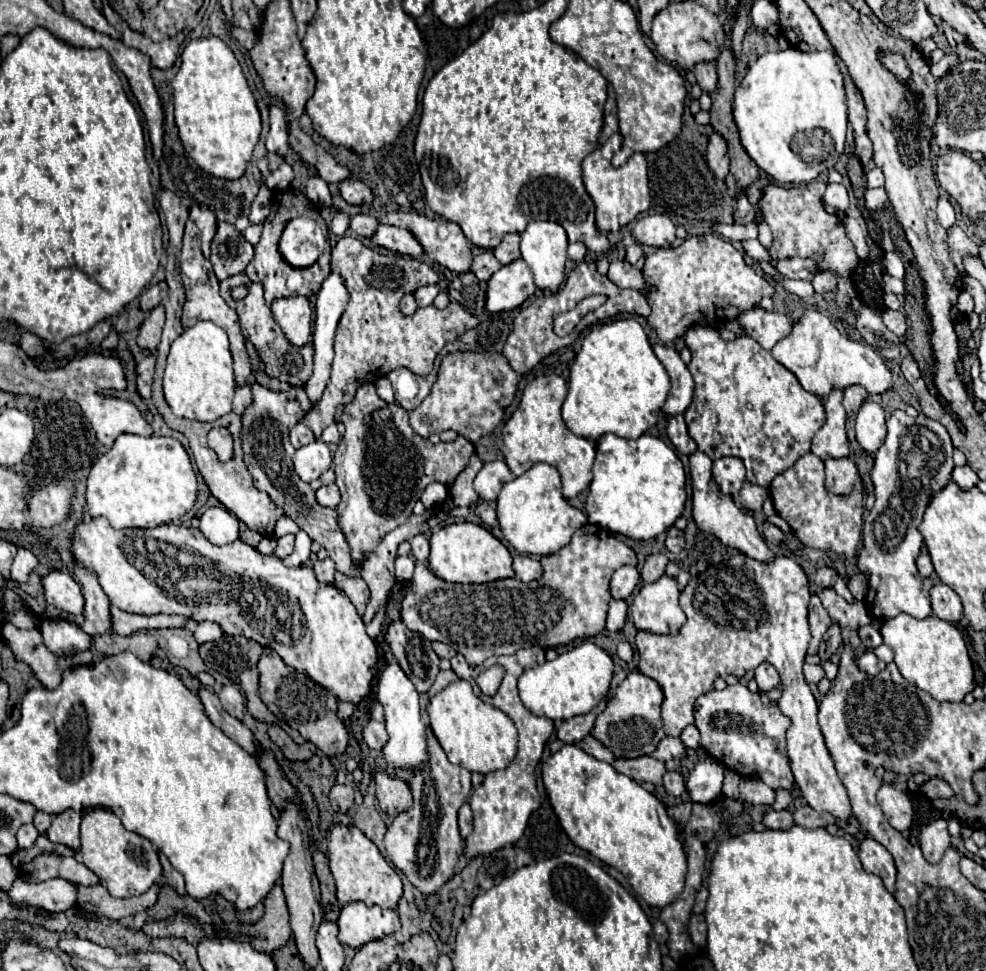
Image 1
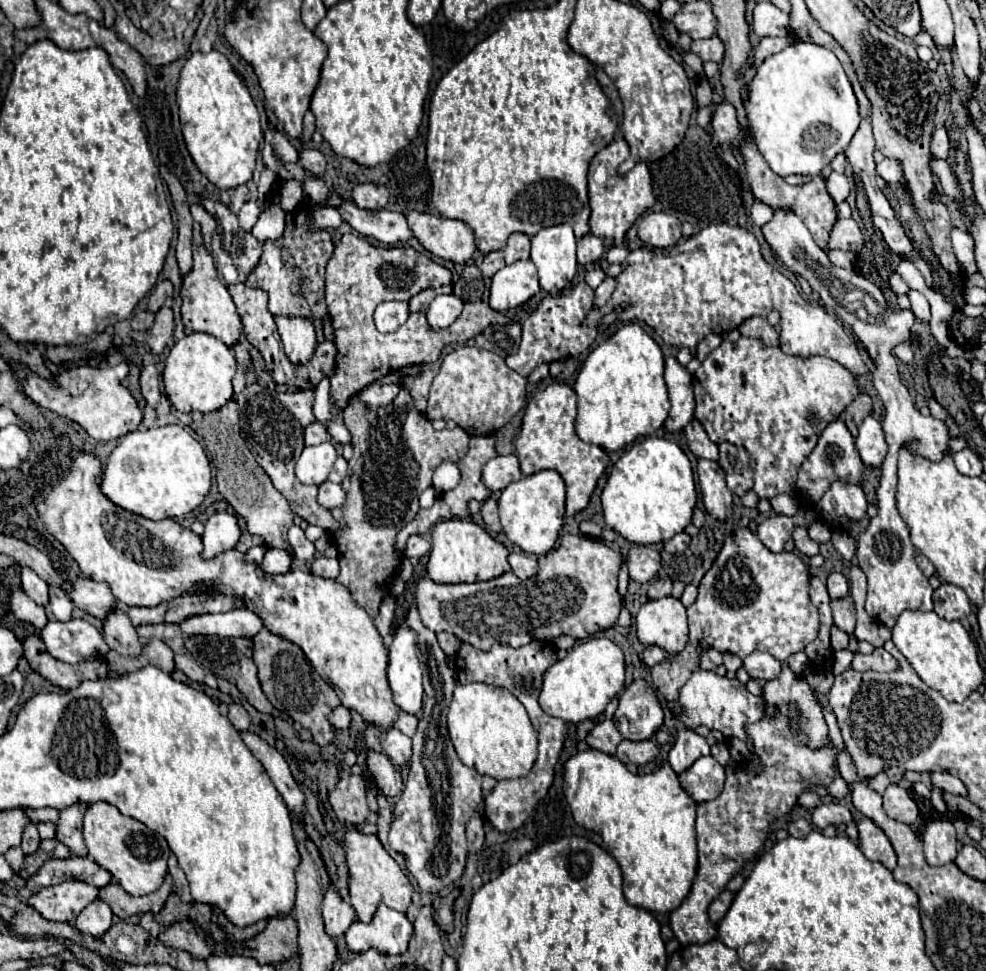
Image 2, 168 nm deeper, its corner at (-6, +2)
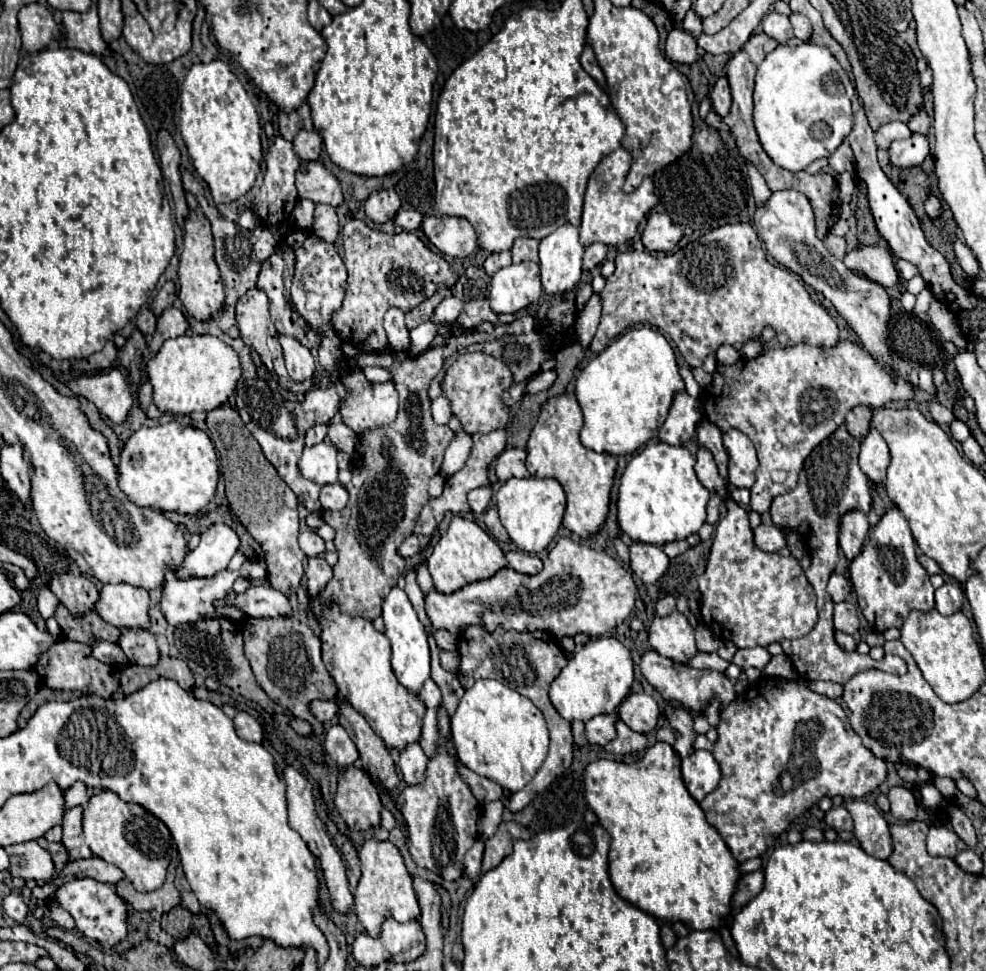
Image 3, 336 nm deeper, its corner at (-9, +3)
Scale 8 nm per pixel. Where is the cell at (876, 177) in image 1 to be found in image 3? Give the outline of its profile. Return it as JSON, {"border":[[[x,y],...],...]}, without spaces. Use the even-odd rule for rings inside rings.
{"border":[[[911,133],[907,139],[893,141],[889,147],[891,163],[899,167],[915,167],[921,165],[923,159],[929,155],[929,135]]]}

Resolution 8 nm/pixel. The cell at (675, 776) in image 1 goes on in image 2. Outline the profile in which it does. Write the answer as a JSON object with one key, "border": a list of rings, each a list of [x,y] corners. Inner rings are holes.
{"border":[[[690,728],[688,730],[680,730],[676,736],[676,742],[670,750],[668,762],[672,766],[672,770],[676,774],[686,772],[698,758],[708,756],[710,754],[710,744],[706,742],[706,738],[694,734]]]}

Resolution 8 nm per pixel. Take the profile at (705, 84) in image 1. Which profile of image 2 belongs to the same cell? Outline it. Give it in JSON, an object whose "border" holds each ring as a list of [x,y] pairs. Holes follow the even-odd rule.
{"border":[[[712,36],[710,40],[694,40],[692,52],[702,58],[702,62],[716,62],[720,64],[724,58],[724,44],[718,36]]]}

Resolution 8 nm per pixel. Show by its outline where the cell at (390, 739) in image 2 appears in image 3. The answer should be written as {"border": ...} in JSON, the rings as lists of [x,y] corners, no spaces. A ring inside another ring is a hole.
{"border":[[[419,743],[407,745],[401,751],[401,759],[399,759],[399,769],[403,773],[403,781],[407,785],[419,785],[421,781],[425,781],[425,769],[427,769],[427,755],[423,753],[423,749],[419,747]]]}

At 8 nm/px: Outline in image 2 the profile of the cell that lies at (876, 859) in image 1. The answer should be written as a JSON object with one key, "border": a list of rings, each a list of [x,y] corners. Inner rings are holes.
{"border":[[[862,818],[858,822],[858,832],[860,832],[860,850],[864,852],[864,856],[868,860],[884,864],[888,870],[894,870],[896,854],[886,834],[868,818]]]}

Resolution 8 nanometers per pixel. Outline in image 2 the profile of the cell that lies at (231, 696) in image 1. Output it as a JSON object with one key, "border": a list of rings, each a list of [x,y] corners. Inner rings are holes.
{"border":[[[238,702],[230,704],[230,712],[228,712],[228,720],[236,730],[248,730],[250,728],[250,716],[246,712],[246,708]]]}

